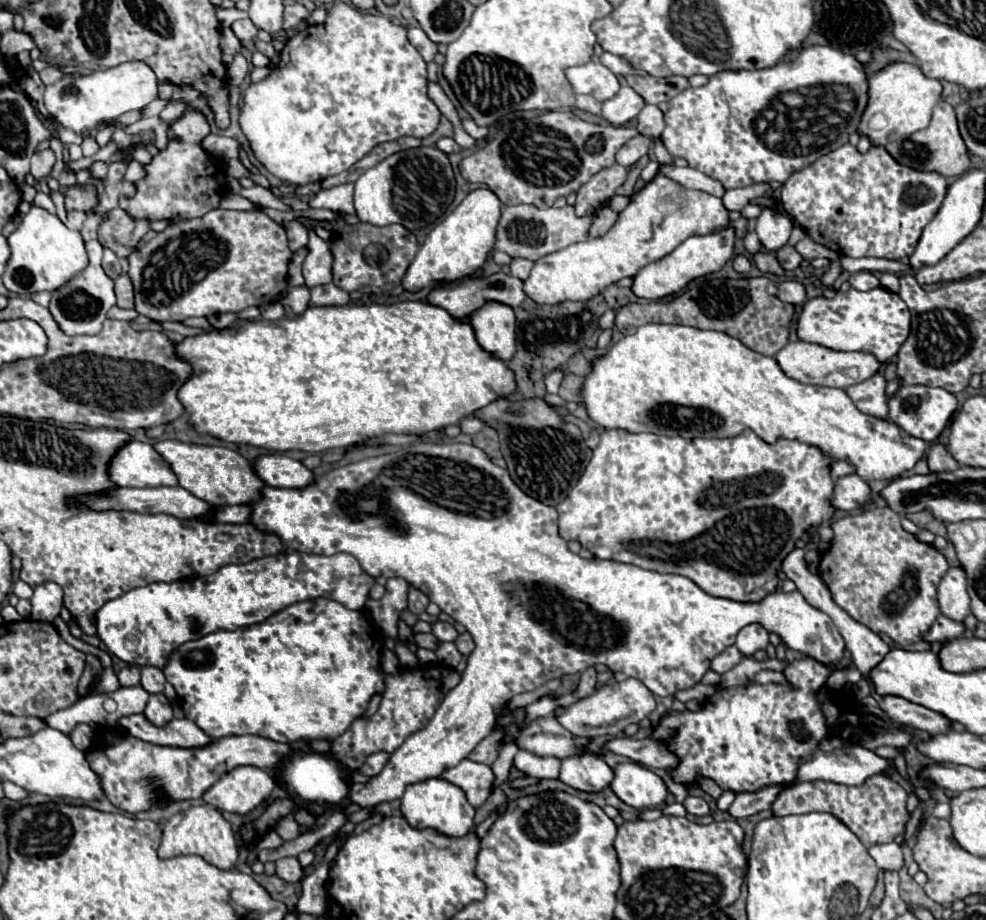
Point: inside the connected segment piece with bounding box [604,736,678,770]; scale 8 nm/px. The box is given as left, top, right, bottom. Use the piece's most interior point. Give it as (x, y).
(647, 752)

